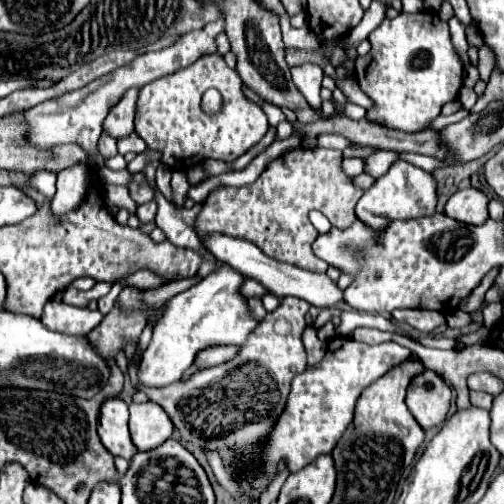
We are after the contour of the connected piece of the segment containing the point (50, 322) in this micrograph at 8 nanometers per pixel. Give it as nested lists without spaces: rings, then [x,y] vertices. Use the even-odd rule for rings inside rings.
[[[50,300],[44,308],[44,314],[40,322],[56,332],[62,334],[72,334],[72,336],[82,336],[94,330],[102,322],[102,314],[98,310],[88,310],[88,308],[74,308],[68,304],[62,304],[58,300]]]

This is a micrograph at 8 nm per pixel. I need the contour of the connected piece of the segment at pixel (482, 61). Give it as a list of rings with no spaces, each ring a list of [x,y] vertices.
[[[483,43],[478,51],[478,72],[480,72],[480,78],[486,83],[489,81],[493,68],[494,53]]]

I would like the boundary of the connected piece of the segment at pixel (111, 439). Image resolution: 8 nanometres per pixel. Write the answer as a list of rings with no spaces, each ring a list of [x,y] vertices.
[[[108,398],[102,402],[98,414],[98,436],[114,456],[130,460],[132,452],[138,452],[128,436],[128,406],[124,400]]]

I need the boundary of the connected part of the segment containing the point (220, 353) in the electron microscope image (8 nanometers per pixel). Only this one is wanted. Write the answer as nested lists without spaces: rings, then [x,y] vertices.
[[[210,348],[208,352],[200,352],[200,356],[196,360],[204,360],[204,364],[200,364],[200,368],[210,368],[224,360],[230,360],[230,356],[236,356],[236,352],[238,352],[238,348]]]

